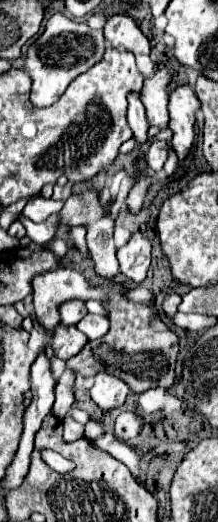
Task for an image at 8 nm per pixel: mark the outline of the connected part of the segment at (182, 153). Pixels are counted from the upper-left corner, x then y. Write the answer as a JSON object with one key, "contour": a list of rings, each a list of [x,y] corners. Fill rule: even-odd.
{"contour":[[[178,85],[170,93],[168,113],[170,113],[170,129],[174,133],[172,147],[178,153],[180,161],[186,157],[188,149],[194,141],[194,115],[200,109],[200,101],[190,85]]]}

